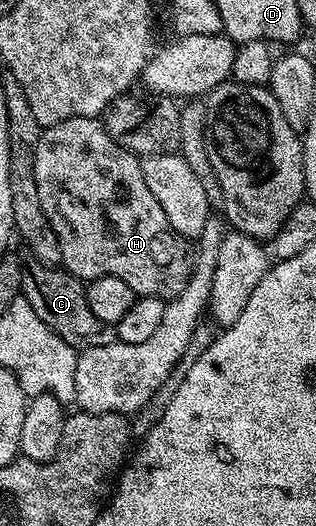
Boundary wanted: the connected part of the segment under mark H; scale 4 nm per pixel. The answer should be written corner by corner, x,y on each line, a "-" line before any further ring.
76,117
45,128
40,141
36,145
36,161
34,162
36,189
40,192
40,205
44,205
44,217
48,217
48,221
52,225
52,233
56,233
56,241
60,241
61,266
69,271
71,275
83,281
104,277
105,275
120,277
120,281
127,283
133,289
135,296
138,297
157,295
163,301
175,299
180,291
184,289
186,282
190,280
191,248
186,248
189,247
187,240
183,239
181,235
177,235
172,229
172,225
168,225
168,217
164,217
164,209
160,209
156,197
151,197
151,199
140,197
140,183
132,183
132,175
130,175
132,165
110,165
110,149
104,149
105,131
103,124
97,118

